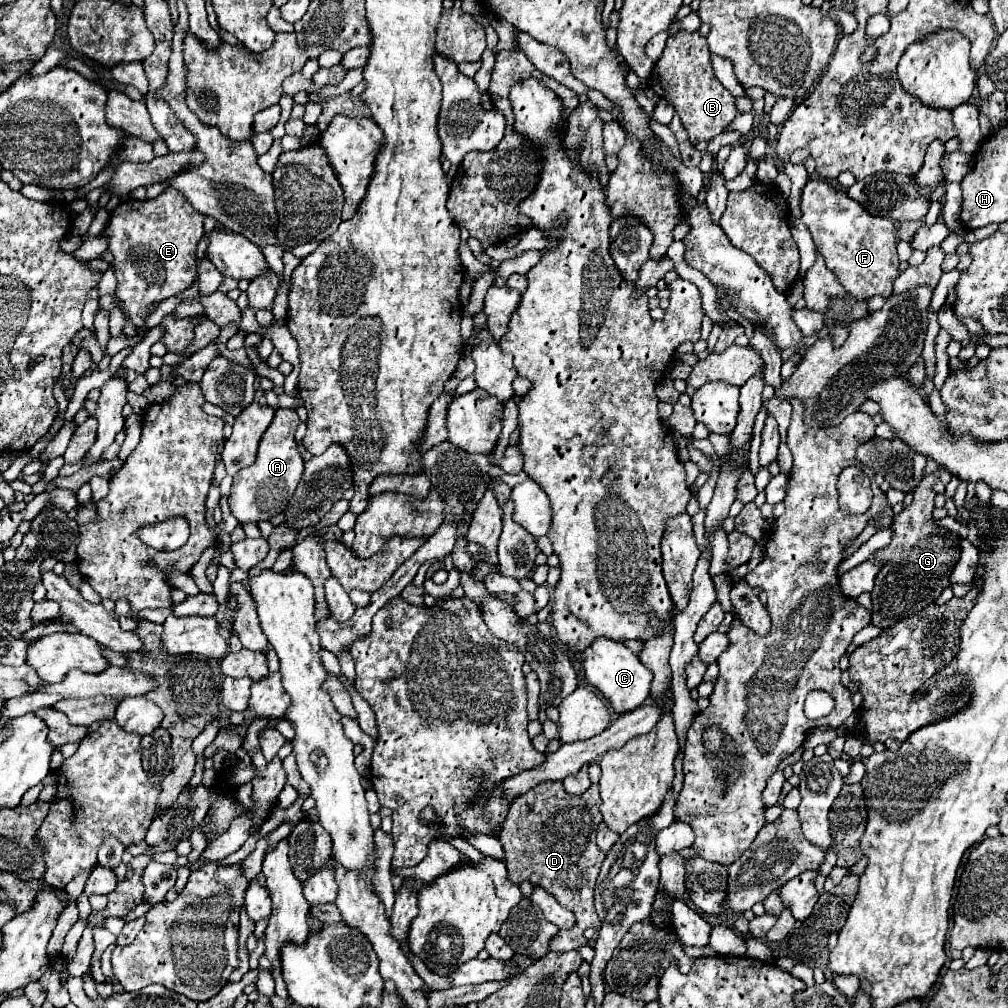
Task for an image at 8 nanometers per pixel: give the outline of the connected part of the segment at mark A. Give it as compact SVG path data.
M277 409L259 443L257 461L249 469L243 469L233 477L229 505L239 523L259 523L271 519L273 515L283 511L287 499L291 499L291 495L295 493L295 487L303 475L303 459L293 439L297 425L299 417L293 409Z

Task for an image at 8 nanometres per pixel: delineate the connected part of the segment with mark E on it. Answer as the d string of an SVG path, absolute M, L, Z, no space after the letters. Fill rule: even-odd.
M173 187L155 199L127 199L111 213L105 235L109 235L109 251L115 257L115 299L137 329L143 329L151 305L159 305L167 297L181 295L195 281L195 249L205 235L203 221L205 217L197 213L191 203L187 203L187 197Z

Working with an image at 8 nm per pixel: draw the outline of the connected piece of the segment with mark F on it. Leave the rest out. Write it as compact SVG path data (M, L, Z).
M811 179L805 185L801 213L803 223L813 235L817 251L825 257L827 267L853 299L891 295L891 283L899 275L899 259L895 251L897 235L891 219L869 215L845 191L835 189L821 179Z

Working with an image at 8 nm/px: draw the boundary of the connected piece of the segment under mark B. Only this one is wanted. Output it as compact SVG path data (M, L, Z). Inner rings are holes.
M677 31L667 39L663 55L651 71L649 85L661 99L669 101L675 107L683 127L687 129L691 145L695 145L697 141L709 141L711 137L723 133L725 127L737 115L735 97L713 75L709 51L707 51L707 39L699 31L695 33Z

